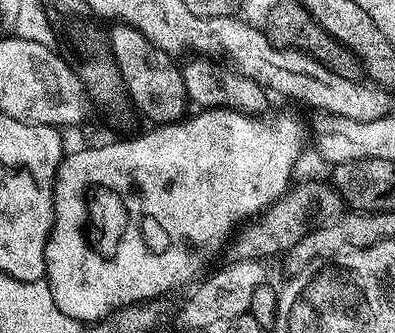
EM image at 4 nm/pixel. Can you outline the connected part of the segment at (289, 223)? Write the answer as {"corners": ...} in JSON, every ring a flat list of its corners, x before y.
{"corners":[[303,180,295,183,277,204,273,205,261,217,262,225,237,237,238,245,234,256,240,260,262,260,266,256,278,256,288,253,306,233,315,228,323,228,332,222,341,220,344,215,342,195,334,189,333,183,325,180]]}

